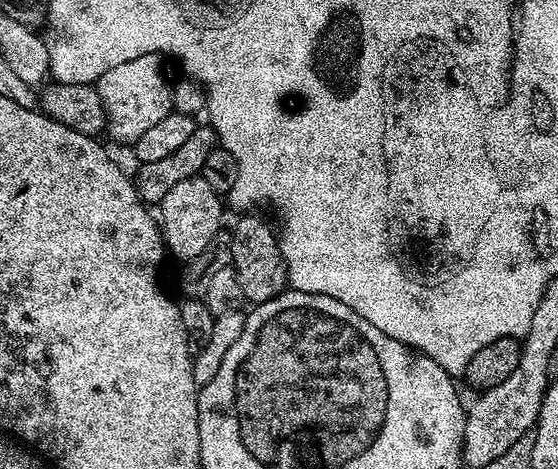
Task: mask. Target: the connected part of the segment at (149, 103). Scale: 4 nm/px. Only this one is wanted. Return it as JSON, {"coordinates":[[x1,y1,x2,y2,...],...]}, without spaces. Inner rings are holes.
{"coordinates":[[157,53,140,55,140,59,128,59,128,63,120,63,100,75,96,88,106,108,106,129,116,140,136,142,144,131,174,112,174,87,171,78,166,78,162,64,163,58]]}

